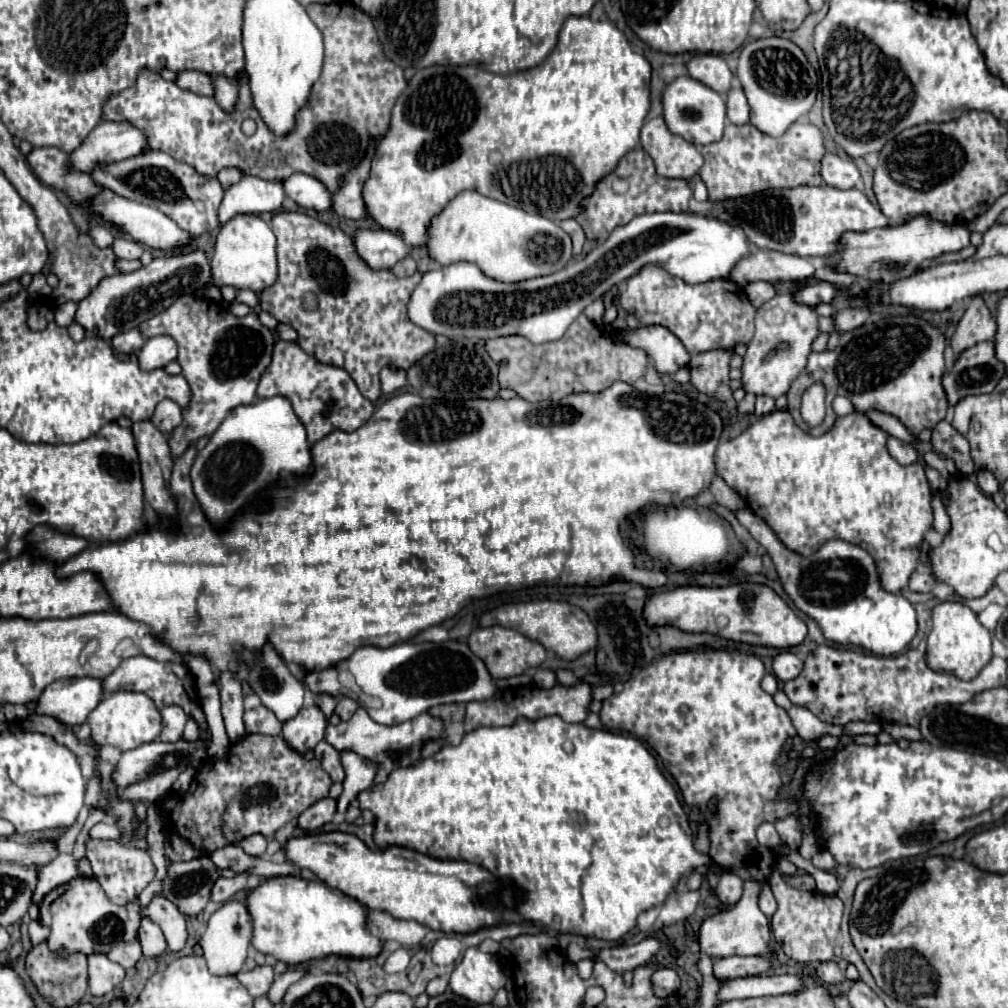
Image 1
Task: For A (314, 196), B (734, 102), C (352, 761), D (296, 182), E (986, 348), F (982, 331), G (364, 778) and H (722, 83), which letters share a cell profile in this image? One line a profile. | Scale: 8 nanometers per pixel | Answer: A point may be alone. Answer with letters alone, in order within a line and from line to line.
A D
B
C G
E
F
H

